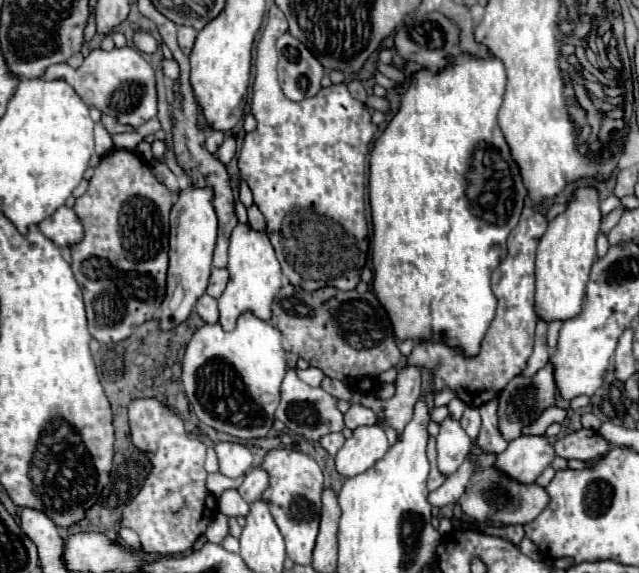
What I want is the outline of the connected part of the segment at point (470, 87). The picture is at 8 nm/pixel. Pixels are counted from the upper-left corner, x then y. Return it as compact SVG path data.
M456 55L456 57L452 57L452 67L446 67L440 73L422 69L420 73L416 73L412 77L408 89L404 91L402 101L400 101L402 103L400 111L394 115L394 119L390 121L386 131L374 143L374 151L370 155L368 178L373 225L373 236L370 243L374 274L372 290L378 297L380 305L388 313L388 319L394 329L394 337L400 341L406 341L406 339L442 341L448 347L460 347L464 357L476 357L480 353L480 343L482 343L482 339L490 327L490 321L494 319L494 313L496 313L496 297L490 289L490 277L492 277L492 271L506 257L506 237L518 225L520 211L524 207L524 197L526 197L526 189L522 185L518 165L512 161L508 143L504 141L504 135L496 121L498 109L502 105L504 89L506 89L506 71L504 71L502 61L494 59L494 57L472 59L470 55Z

